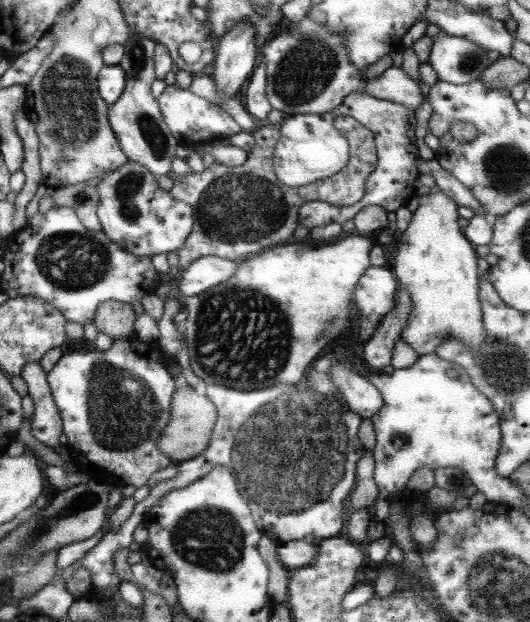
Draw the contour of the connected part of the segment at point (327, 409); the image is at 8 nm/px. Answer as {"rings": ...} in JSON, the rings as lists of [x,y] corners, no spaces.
{"rings":[[[307,368],[301,378],[301,384],[295,384],[295,386],[275,384],[269,388],[259,388],[249,392],[233,390],[233,387],[225,387],[222,384],[206,385],[204,395],[215,405],[215,411],[217,411],[207,448],[189,460],[176,463],[177,473],[172,478],[157,482],[145,498],[134,504],[131,515],[117,527],[115,533],[106,531],[101,540],[90,548],[76,565],[67,566],[55,574],[59,579],[66,582],[77,566],[82,566],[88,569],[90,584],[94,590],[105,589],[105,593],[113,593],[113,589],[117,589],[120,582],[119,575],[113,570],[113,552],[115,548],[126,548],[131,544],[131,534],[135,526],[141,522],[143,512],[151,504],[155,504],[163,494],[167,494],[167,490],[189,486],[191,482],[203,478],[216,465],[223,466],[233,475],[235,486],[239,494],[243,496],[243,500],[247,502],[251,518],[262,536],[280,545],[289,541],[301,541],[306,534],[321,539],[341,535],[344,525],[341,519],[343,500],[354,487],[357,460],[363,456],[365,448],[359,443],[357,437],[361,418],[346,408],[343,397],[333,388],[329,373],[313,372],[311,368]]]}

